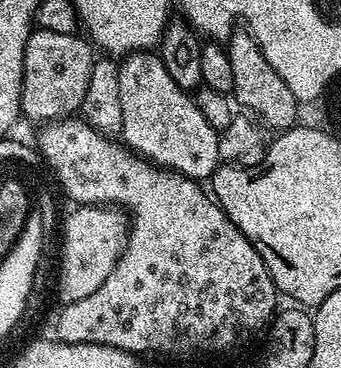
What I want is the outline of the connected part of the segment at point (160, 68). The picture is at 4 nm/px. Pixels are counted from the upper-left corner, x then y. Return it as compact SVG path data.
M151 50L125 55L118 64L123 142L161 169L176 171L197 181L211 180L222 163L218 153L220 137L210 121L202 117L195 98L175 83L159 54Z

